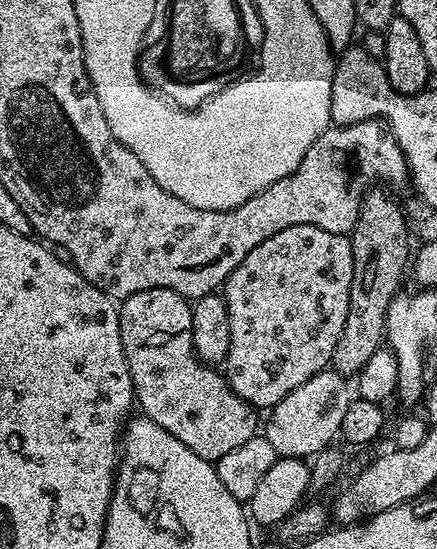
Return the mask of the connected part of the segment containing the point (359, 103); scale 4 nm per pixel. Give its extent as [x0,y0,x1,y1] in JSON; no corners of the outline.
[330,44,400,127]

